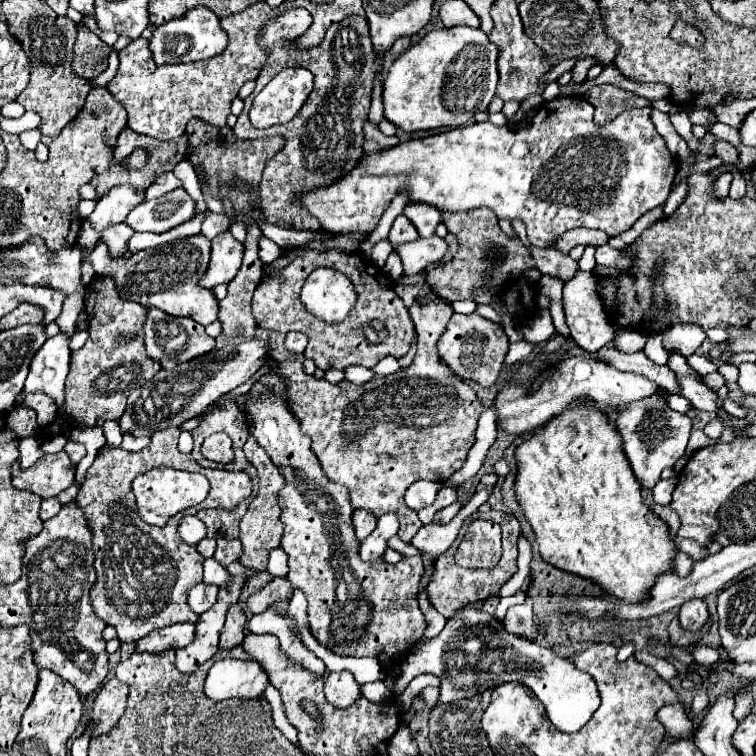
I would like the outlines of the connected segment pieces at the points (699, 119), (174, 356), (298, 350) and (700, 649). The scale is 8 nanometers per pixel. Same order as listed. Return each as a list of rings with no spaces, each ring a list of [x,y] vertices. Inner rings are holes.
[[[695,108],[695,110],[689,110],[687,114],[689,114],[689,120],[693,124],[703,124],[705,128],[709,128],[715,122],[715,116],[707,108]]]
[[[147,308],[147,320],[143,324],[143,332],[145,332],[147,354],[153,360],[157,360],[163,368],[175,368],[177,364],[187,362],[187,360],[215,348],[215,340],[205,334],[203,326],[199,322],[195,322],[193,318],[181,318],[181,316],[163,314],[157,308]]]
[[[289,332],[287,338],[285,338],[285,346],[291,354],[295,356],[301,356],[305,346],[307,346],[307,336],[303,332]]]
[[[695,646],[691,654],[693,654],[693,660],[695,660],[695,662],[707,666],[711,666],[713,662],[719,660],[718,652],[713,650],[713,648],[709,648],[709,646]]]

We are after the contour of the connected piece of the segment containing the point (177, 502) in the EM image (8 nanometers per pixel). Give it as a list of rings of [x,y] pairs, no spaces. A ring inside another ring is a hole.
[[[153,468],[147,474],[141,474],[137,478],[137,482],[147,482],[147,486],[135,488],[139,516],[145,522],[155,524],[155,526],[163,526],[169,520],[169,516],[177,514],[179,510],[185,510],[189,506],[203,502],[209,494],[209,488],[211,488],[209,480],[203,474],[183,472],[183,470],[173,470],[173,468]]]

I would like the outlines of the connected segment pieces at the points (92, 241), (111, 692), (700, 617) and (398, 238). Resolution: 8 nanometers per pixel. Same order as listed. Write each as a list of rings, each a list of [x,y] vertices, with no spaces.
[[[84,220],[77,236],[77,244],[82,247],[86,247],[85,253],[89,253],[93,250],[98,241],[99,234],[94,232],[93,228],[91,228],[91,224],[89,224],[89,221]]]
[[[117,678],[109,680],[103,684],[103,688],[99,690],[93,708],[91,708],[91,720],[93,722],[93,732],[91,738],[105,734],[107,730],[111,730],[117,720],[121,718],[123,710],[125,710],[125,700],[129,694],[129,686],[119,682]]]
[[[687,600],[681,608],[679,608],[679,622],[683,628],[689,630],[699,630],[705,622],[707,622],[707,604],[705,600]]]
[[[403,214],[397,216],[395,222],[393,222],[393,228],[391,228],[391,232],[389,232],[389,240],[391,240],[395,246],[399,246],[399,244],[413,242],[413,240],[417,240],[417,238],[419,238],[419,234],[417,234],[415,226],[413,226]]]

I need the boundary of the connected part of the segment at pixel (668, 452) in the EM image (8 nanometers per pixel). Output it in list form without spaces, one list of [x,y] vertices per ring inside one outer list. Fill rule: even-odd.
[[[659,388],[655,394],[645,396],[637,402],[619,406],[617,430],[623,438],[623,452],[641,484],[643,490],[653,490],[661,480],[665,468],[673,468],[675,462],[685,454],[685,446],[693,428],[693,420],[687,414],[675,412],[667,404],[669,392]]]

